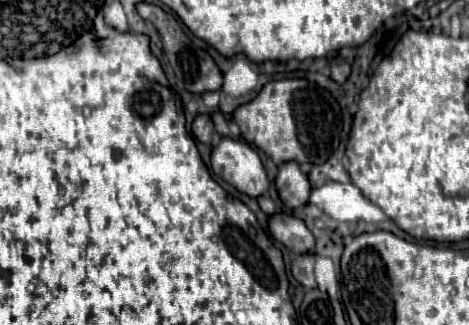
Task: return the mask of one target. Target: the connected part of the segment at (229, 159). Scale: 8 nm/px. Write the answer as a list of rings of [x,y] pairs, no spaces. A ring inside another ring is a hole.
[[[222,138],[212,150],[212,170],[222,168],[222,178],[238,192],[258,198],[268,194],[270,180],[260,156],[246,142]]]

